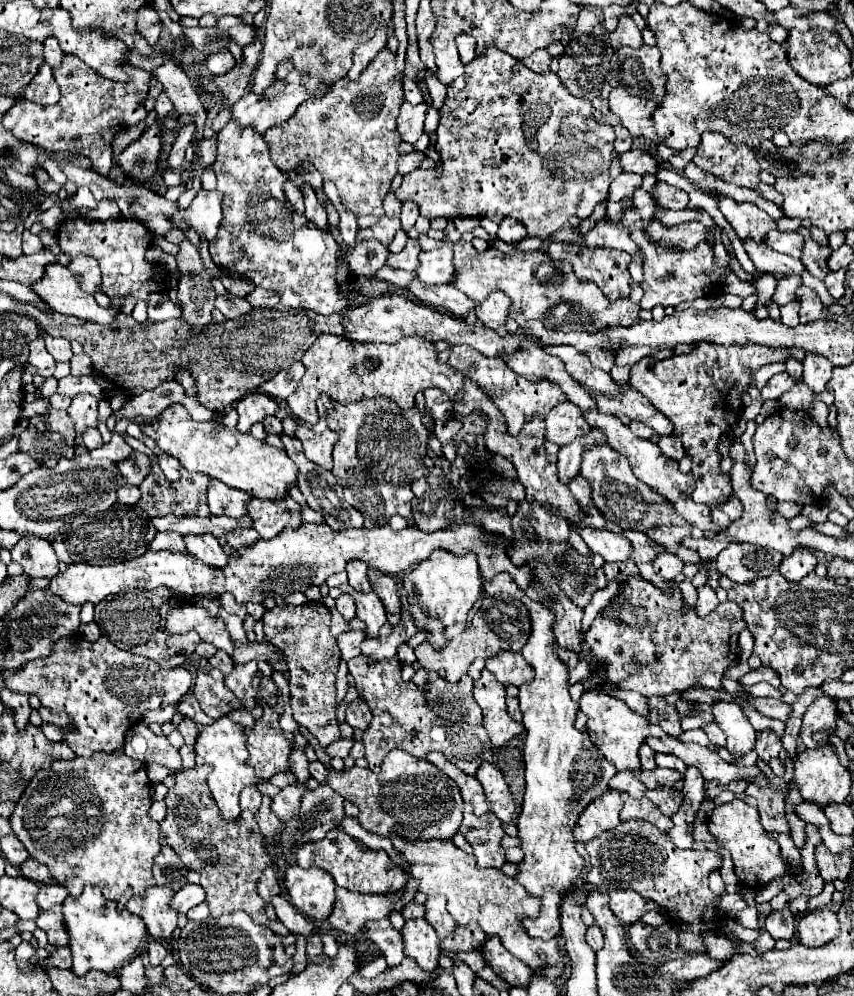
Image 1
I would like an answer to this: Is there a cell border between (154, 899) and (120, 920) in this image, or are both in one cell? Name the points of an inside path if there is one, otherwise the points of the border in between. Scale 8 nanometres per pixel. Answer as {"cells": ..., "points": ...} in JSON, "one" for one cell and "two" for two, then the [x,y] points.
{"cells":"two","points":[[127,908],[127,910],[139,915],[139,918],[143,919],[150,939]]}

